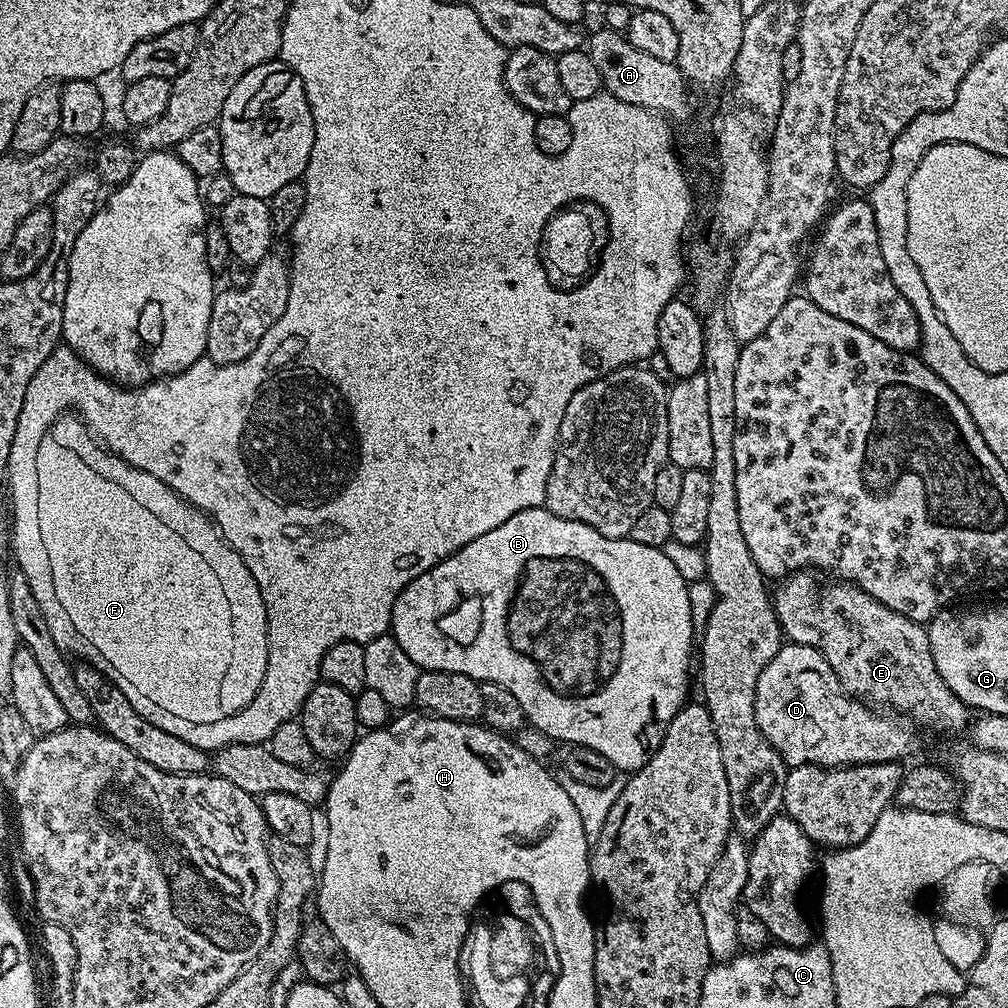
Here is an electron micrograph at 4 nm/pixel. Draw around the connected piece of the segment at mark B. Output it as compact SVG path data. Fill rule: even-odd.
M545 507L531 508L530 510L522 510L518 514L514 514L514 518L506 518L506 522L502 522L502 526L494 526L494 530L489 530L488 533L482 534L482 538L474 538L474 542L466 542L466 546L462 546L462 550L458 550L452 556L448 556L441 564L434 565L429 572L423 572L418 578L414 578L409 582L407 586L396 595L396 601L392 607L390 635L397 640L401 650L410 658L410 661L417 664L419 669L425 672L446 670L454 674L466 674L470 678L474 678L485 684L497 684L498 686L502 686L506 690L510 690L510 694L514 694L514 698L518 698L518 706L522 706L524 719L529 725L537 727L538 730L548 735L553 741L559 742L560 744L561 742L564 743L564 746L598 750L598 754L610 758L612 765L621 773L631 774L637 772L642 766L646 766L646 762L650 762L650 758L656 753L664 737L664 732L661 730L667 729L668 723L674 718L674 714L678 714L678 710L684 707L686 701L689 699L688 667L690 667L691 664L693 667L694 664L694 636L692 640L692 596L688 593L688 590L690 590L690 584L682 578L681 574L678 574L678 569L674 567L674 563L670 562L670 558L666 556L663 548L642 546L642 542L634 542L630 538L625 538L623 540L606 538L602 534L598 534L598 530L594 530L582 522L558 518L552 515Z

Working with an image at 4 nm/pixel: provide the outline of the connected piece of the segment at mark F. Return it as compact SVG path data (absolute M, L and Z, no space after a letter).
M64 414L53 423L56 426L56 440L72 450L60 450L60 454L54 454L54 468L36 468L38 531L42 533L42 546L46 546L46 554L50 557L54 587L56 592L60 592L60 600L64 600L64 608L68 608L68 616L76 620L76 628L80 628L88 640L96 640L96 648L100 648L100 652L104 652L104 656L108 656L108 660L112 660L112 664L116 664L116 668L120 668L120 672L124 672L124 676L128 676L128 680L132 680L143 696L155 705L161 705L177 718L186 718L186 722L209 724L218 722L218 718L230 718L245 708L254 694L258 694L268 661L268 619L254 574L250 574L244 559L224 541L205 513L182 499L170 486L154 478L154 474L146 474L141 468L130 466L123 458L97 443L77 415Z

